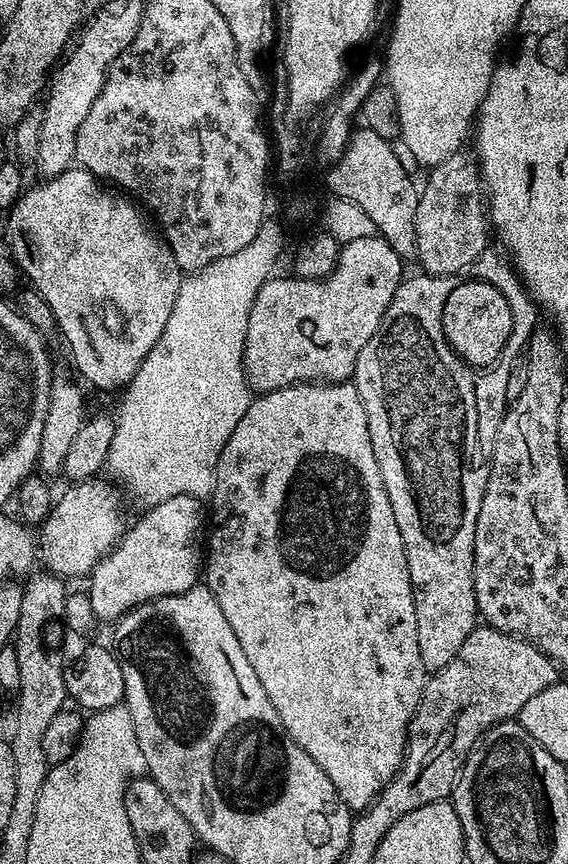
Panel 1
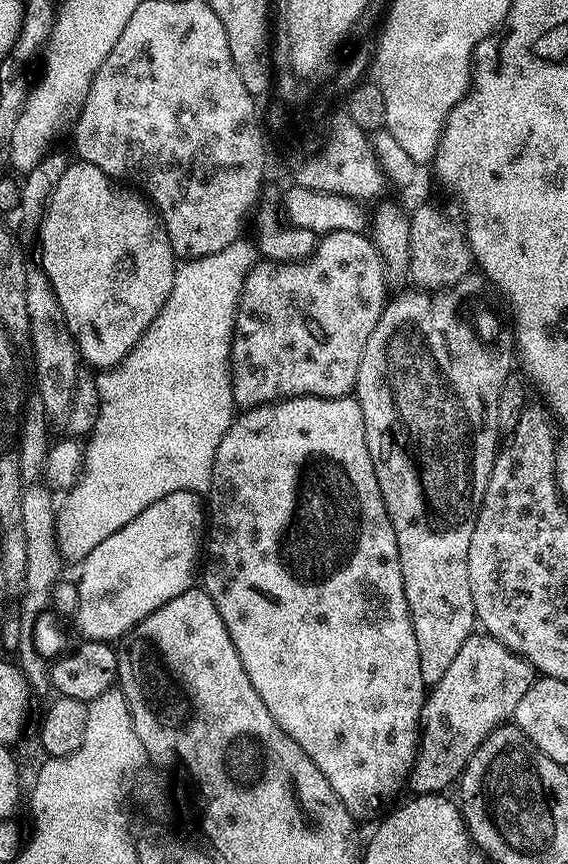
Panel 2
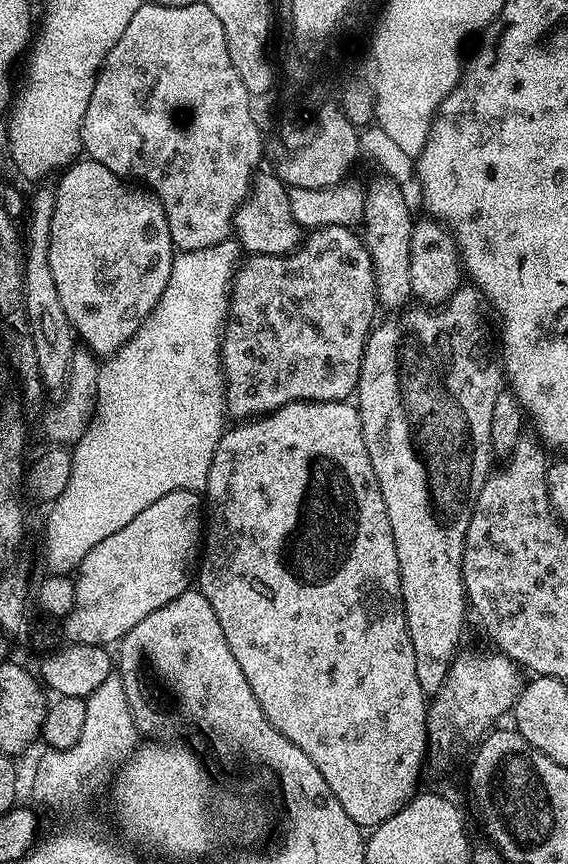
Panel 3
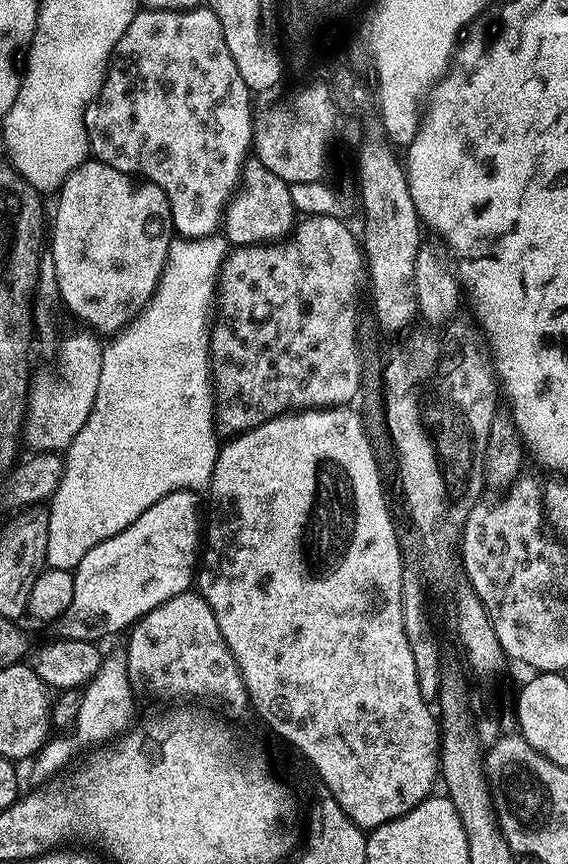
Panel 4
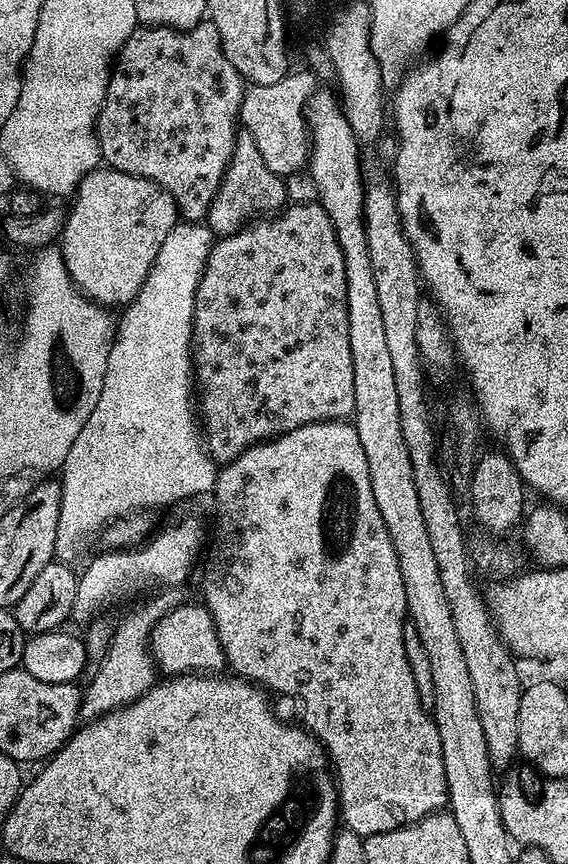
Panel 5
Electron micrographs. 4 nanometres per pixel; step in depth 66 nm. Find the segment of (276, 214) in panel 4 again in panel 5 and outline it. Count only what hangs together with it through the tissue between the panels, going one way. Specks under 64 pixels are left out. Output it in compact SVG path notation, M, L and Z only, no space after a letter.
M245 130L237 131L236 143L232 145L232 157L228 159L224 178L212 195L212 205L209 206L206 217L207 227L219 237L230 236L239 232L245 221L257 214L279 213L287 200L285 181L263 162L254 138Z

